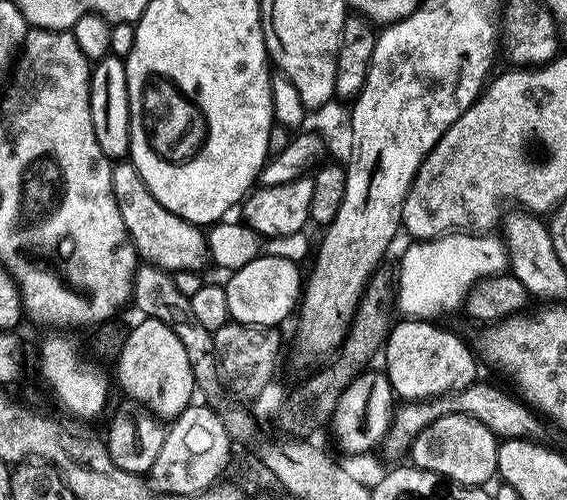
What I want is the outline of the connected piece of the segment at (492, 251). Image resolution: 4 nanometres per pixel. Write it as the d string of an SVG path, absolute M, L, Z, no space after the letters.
M450 231L439 237L417 239L405 249L396 270L396 304L413 308L417 319L432 318L437 311L453 309L465 300L465 292L482 276L506 272L507 254L500 236L482 235L477 231Z

